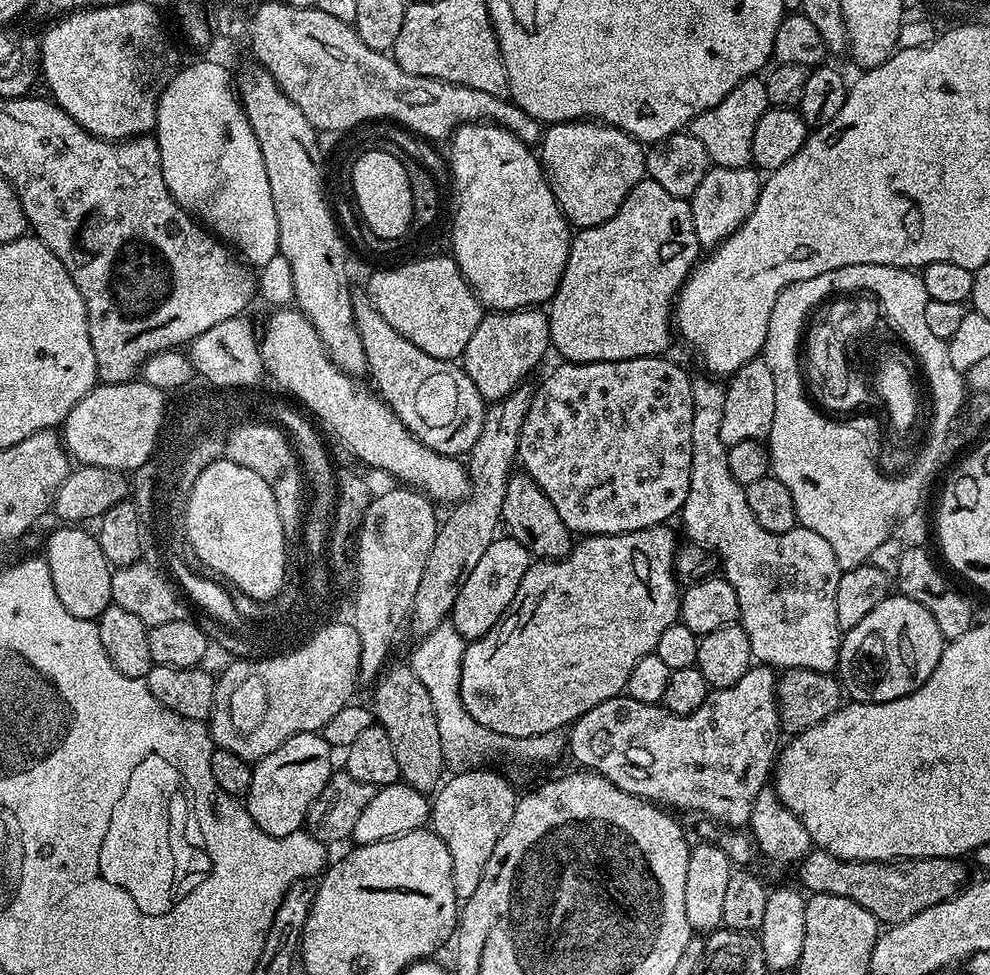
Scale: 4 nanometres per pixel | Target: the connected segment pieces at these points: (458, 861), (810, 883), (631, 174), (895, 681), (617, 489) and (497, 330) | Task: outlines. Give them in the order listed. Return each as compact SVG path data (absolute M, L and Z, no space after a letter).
M488 766L460 770L450 776L431 797L430 828L438 838L442 838L446 850L450 850L454 894L457 901L463 902L478 890L482 870L486 870L486 862L490 862L498 838L502 838L506 826L510 826L510 818L514 818L518 792L512 789L506 777L491 772Z
M809 851L799 861L801 889L815 894L838 894L838 898L850 898L858 906L870 910L881 925L901 924L914 914L922 914L938 902L946 902L960 893L969 883L968 872L956 858L922 858L921 860L843 860L829 852Z
M567 120L561 124L549 124L543 129L538 145L538 159L564 219L573 229L579 230L598 226L618 214L622 202L626 202L626 194L630 194L630 190L634 190L634 186L645 179L645 151L641 141L626 134L621 128L595 120Z
M890 594L858 626L847 629L840 642L838 679L857 704L877 704L902 698L930 678L944 653L946 641L930 610L899 594Z
M667 355L647 356L646 358L630 358L629 360L607 360L606 362L590 362L589 364L557 363L557 368L541 382L535 385L530 402L530 410L526 410L526 420L522 422L520 441L518 442L518 464L531 480L540 487L542 494L550 498L554 510L558 510L558 518L574 534L585 536L613 536L626 534L634 530L659 528L669 523L672 515L679 513L686 502L686 494L690 494L690 462L692 461L692 443L690 429L694 422L694 394L692 393L693 377L680 364L668 360Z
M536 306L513 312L489 311L481 315L478 330L466 342L462 367L484 401L495 402L521 387L547 352L550 352L547 311Z

